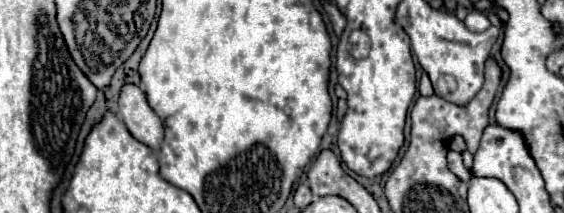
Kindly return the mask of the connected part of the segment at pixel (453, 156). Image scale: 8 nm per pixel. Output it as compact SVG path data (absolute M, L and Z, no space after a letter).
M448 151L448 169L464 183L470 181L470 171L464 167L462 163L462 155L456 153L456 151Z

